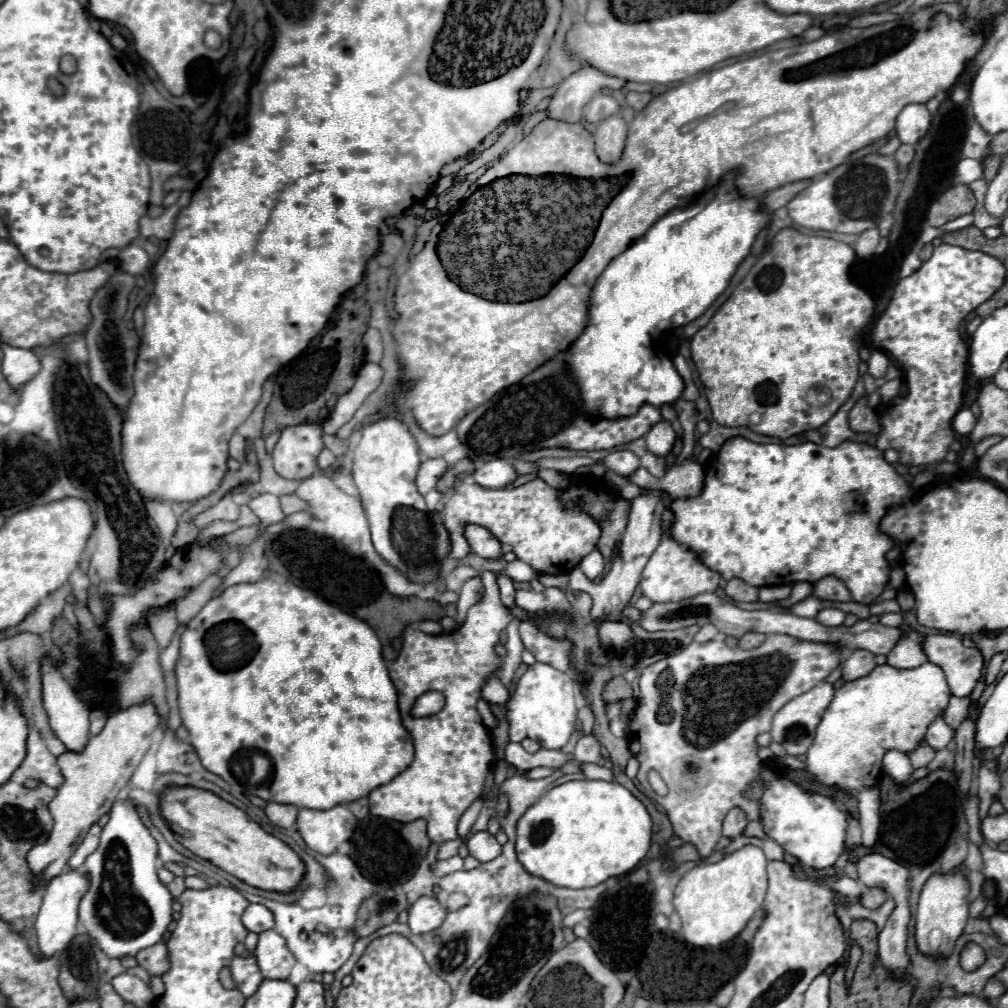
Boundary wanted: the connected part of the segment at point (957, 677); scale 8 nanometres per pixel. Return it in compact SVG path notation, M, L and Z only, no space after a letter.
M930 634L924 640L928 660L938 664L948 680L954 696L970 696L984 668L984 658L978 648L966 648L952 634Z

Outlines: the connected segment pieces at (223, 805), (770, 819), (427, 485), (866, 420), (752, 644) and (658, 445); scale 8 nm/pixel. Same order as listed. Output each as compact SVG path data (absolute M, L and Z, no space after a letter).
M168 786L160 798L160 812L184 848L250 886L288 892L302 880L304 864L296 852L276 836L264 832L244 810L222 800L214 792L196 786Z
M772 768L772 774L764 774L764 794L760 800L760 816L764 832L774 838L788 854L798 858L802 864L822 870L836 864L838 856L844 852L846 820L848 814L842 812L834 800L822 794L808 794L788 778L780 778Z
M434 458L434 460L424 460L418 476L416 476L416 486L420 494L428 494L436 482L440 480L440 476L448 470L448 462L444 458Z
M866 398L856 402L856 406L850 410L848 422L854 432L878 432L880 430L878 416L870 406L866 406Z
M746 634L746 636L742 636L742 638L738 640L738 646L740 646L742 650L752 650L752 648L758 648L764 640L766 640L764 634Z
M662 420L658 422L656 426L652 426L652 430L644 436L646 438L646 444L648 444L648 450L656 456L668 456L672 446L674 446L674 440L676 440L676 432L672 430L670 422Z

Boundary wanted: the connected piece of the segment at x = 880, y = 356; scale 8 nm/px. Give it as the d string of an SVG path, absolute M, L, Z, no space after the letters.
M872 350L872 356L868 360L868 374L874 378L880 378L886 374L888 364L890 364L890 360L882 350Z

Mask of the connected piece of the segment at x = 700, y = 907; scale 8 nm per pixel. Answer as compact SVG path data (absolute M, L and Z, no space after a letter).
M744 846L716 864L696 864L674 890L674 908L682 918L682 934L694 946L722 946L732 940L756 910L762 908L768 878L766 856L758 846Z

